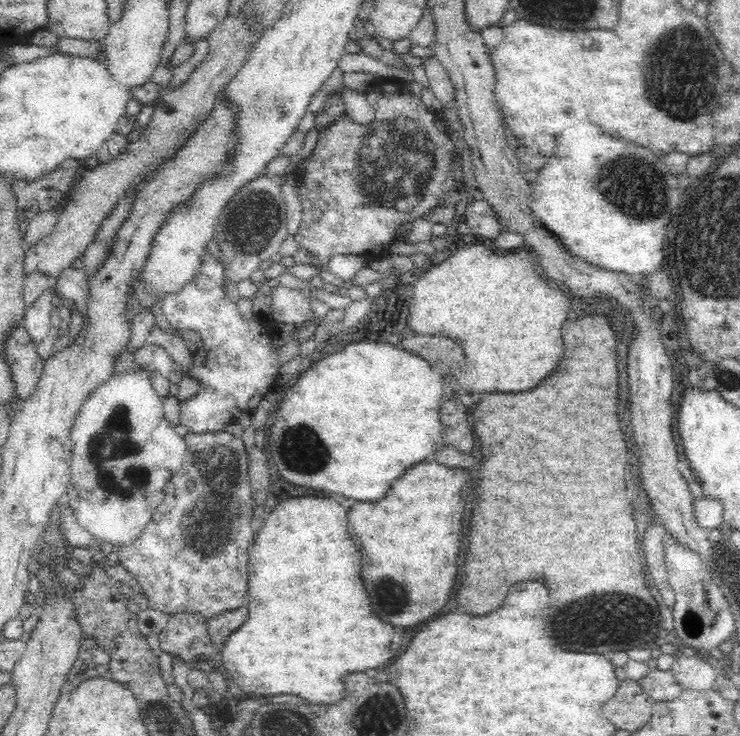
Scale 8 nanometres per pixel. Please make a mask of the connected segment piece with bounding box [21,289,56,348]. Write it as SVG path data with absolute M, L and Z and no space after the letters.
M54 289L45 290L23 314L22 323L34 348L45 338L50 324L51 308L56 302Z

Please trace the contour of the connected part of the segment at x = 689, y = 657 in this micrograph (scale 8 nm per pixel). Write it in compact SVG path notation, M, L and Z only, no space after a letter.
M695 652L680 654L674 660L671 672L683 687L695 689L715 688L715 679L719 676L718 670Z

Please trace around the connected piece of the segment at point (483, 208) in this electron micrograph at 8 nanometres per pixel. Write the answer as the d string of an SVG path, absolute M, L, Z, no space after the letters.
M485 198L469 204L465 212L465 222L472 233L492 240L503 231L494 207Z

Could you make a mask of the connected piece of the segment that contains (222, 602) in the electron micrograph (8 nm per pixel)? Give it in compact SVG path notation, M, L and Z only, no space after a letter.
M228 431L203 434L187 433L182 475L168 480L164 500L156 507L140 536L115 548L122 566L146 594L148 607L164 612L196 612L202 617L218 618L246 606L248 592L248 554L254 535L250 526L254 504L249 485L248 459L241 437Z

